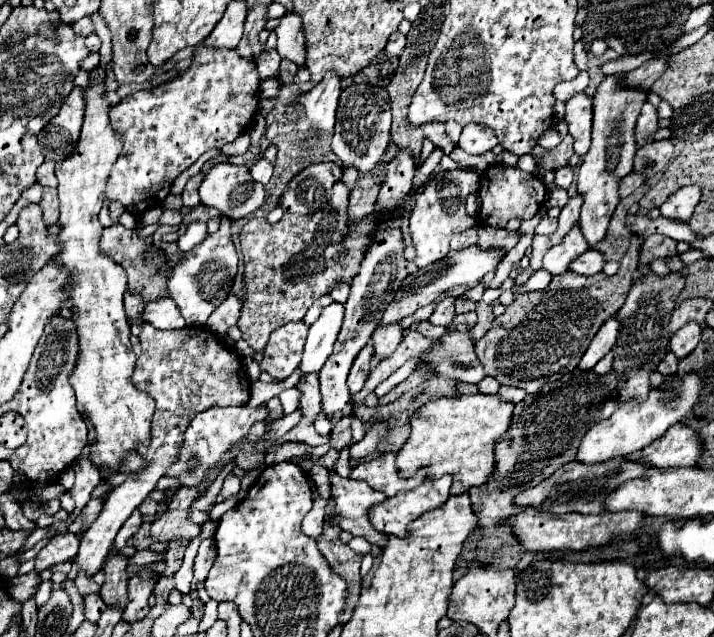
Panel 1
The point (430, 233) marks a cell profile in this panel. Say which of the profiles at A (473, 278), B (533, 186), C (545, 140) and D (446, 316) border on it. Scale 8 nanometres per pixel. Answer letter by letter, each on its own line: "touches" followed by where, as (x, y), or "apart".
A: touches (435, 261)
B: touches (478, 182)
C: apart
D: apart

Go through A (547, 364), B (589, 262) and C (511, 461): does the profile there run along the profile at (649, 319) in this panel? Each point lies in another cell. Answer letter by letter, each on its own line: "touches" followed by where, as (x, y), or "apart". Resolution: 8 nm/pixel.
A: touches (627, 294)
B: apart
C: touches (622, 386)

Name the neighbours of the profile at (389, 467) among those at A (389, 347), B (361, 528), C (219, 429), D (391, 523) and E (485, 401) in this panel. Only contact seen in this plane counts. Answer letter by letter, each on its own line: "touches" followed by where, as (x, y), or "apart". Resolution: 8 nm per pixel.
A: apart
B: touches (369, 485)
C: apart
D: touches (409, 489)
E: touches (411, 475)

